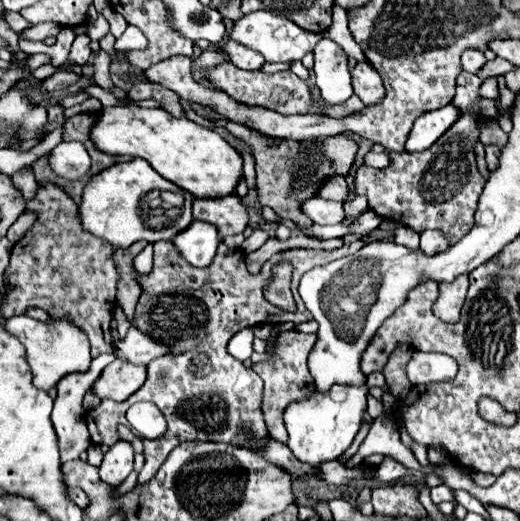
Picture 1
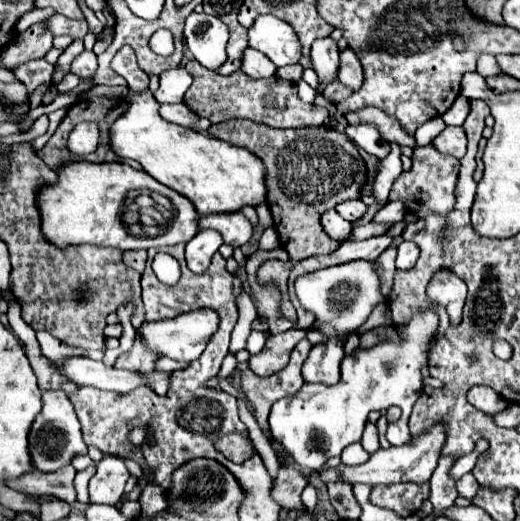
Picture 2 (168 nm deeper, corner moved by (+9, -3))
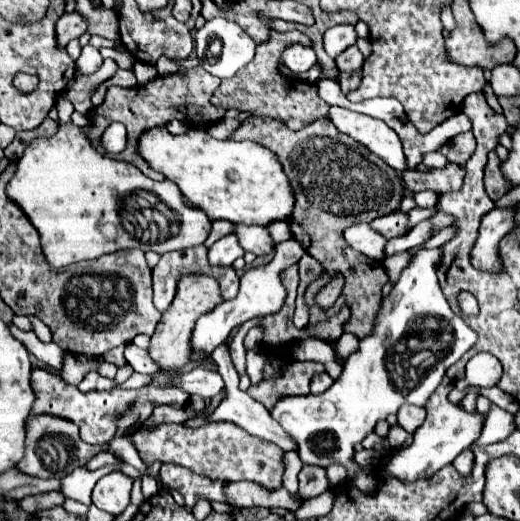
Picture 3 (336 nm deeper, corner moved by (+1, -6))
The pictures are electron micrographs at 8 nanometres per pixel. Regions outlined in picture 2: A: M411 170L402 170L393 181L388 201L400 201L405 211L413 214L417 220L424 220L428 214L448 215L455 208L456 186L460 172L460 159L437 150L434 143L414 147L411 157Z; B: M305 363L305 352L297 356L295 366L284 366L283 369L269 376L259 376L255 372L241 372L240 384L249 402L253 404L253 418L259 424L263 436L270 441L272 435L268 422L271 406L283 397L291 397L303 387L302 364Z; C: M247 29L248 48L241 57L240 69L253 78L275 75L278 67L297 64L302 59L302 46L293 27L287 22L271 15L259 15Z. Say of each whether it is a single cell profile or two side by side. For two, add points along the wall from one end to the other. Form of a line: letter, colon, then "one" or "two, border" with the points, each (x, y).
A: one
B: one
C: two, border (248, 47), (254, 47), (261, 51), (277, 67)

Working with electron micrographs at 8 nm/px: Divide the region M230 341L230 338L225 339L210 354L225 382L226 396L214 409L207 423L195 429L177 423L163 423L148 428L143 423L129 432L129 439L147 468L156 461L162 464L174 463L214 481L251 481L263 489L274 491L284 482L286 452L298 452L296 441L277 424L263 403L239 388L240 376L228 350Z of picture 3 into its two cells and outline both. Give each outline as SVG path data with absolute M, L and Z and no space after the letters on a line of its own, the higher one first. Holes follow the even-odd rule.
M230 338L225 339L225 341L220 343L220 345L218 345L218 347L216 347L210 354L219 368L219 375L221 375L223 382L225 382L226 396L224 396L224 399L219 406L214 409L214 412L212 412L209 419L212 421L223 421L235 424L239 426L240 429L243 429L244 432L247 432L252 436L275 443L275 445L280 447L283 452L298 452L296 441L292 440L291 436L288 436L286 431L283 430L283 427L277 424L277 421L275 421L274 417L271 417L271 414L268 413L268 409L264 407L263 403L255 400L251 395L241 391L239 388L240 376L235 370L235 366L232 363L232 358L228 350L230 341Z
M209 419L195 429L177 423L163 423L148 428L143 423L129 432L129 439L147 468L156 461L162 464L174 463L214 481L251 481L269 491L279 489L284 482L286 452L275 443L252 436L232 423Z

